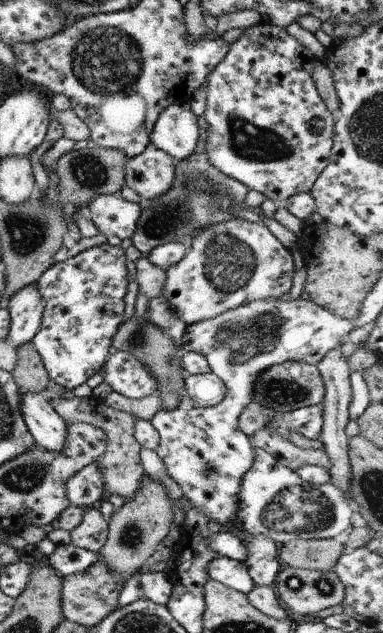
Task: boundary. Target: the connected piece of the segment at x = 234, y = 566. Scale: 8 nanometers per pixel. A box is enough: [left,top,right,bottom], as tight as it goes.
[207,557,255,594]

